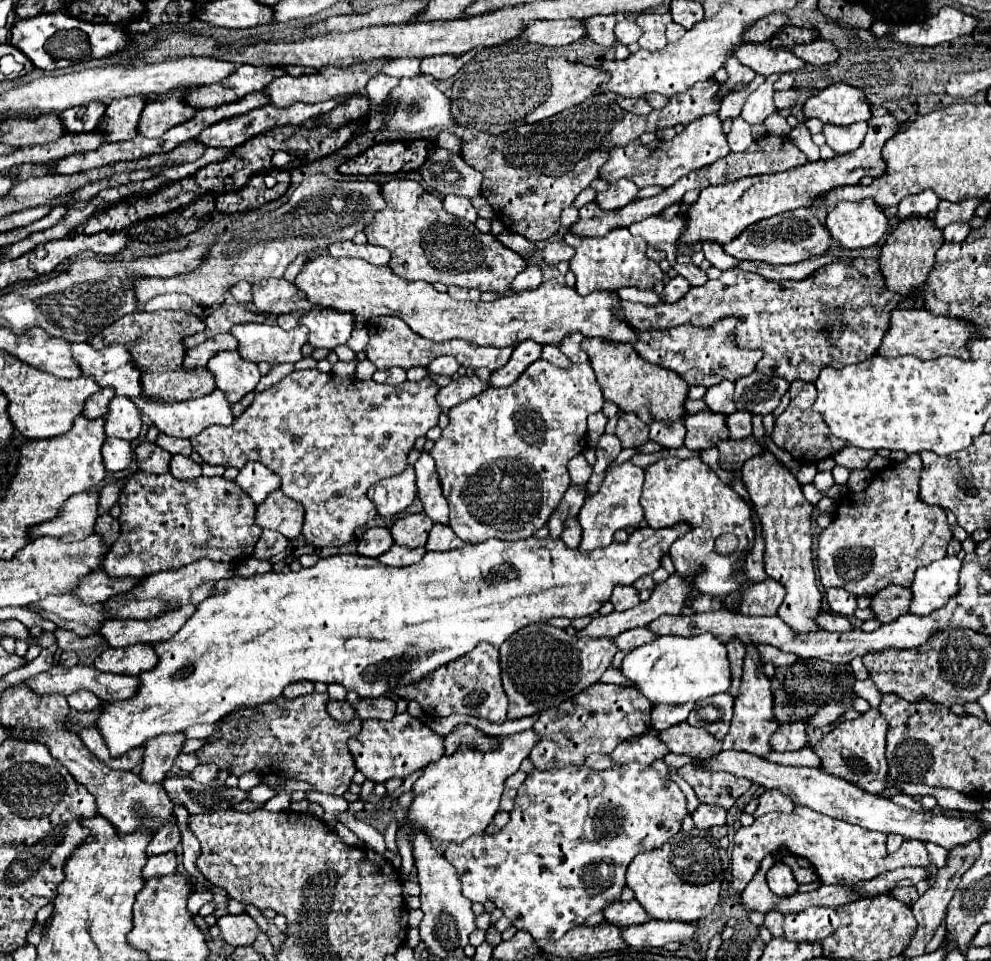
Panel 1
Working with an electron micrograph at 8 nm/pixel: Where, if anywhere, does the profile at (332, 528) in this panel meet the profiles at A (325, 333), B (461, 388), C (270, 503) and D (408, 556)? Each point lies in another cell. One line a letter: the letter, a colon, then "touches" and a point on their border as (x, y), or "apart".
A: apart
B: touches (435, 399)
C: touches (300, 504)
D: apart

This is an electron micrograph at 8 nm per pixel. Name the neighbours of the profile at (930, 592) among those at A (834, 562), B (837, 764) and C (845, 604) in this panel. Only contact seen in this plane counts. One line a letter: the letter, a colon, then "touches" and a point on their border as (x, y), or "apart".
A: touches (923, 566)
B: apart
C: apart

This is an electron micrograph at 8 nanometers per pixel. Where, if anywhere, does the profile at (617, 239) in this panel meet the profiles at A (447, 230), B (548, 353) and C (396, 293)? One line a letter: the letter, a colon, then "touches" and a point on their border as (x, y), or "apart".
A: apart
B: apart
C: touches (592, 291)

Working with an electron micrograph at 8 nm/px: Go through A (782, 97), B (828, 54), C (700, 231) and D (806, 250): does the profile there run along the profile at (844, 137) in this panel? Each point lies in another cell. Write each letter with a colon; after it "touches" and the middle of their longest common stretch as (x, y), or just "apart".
A: apart
B: apart
C: touches (860, 143)
D: apart

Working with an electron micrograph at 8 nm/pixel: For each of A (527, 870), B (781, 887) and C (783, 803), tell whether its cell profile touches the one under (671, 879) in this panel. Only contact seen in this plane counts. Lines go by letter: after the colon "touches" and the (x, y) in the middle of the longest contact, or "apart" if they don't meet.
A: touches (647, 850)
B: apart
C: apart

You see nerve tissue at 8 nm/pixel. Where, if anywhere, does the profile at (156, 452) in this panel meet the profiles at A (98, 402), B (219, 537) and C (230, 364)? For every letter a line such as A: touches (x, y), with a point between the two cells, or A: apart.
A: apart
B: touches (152, 473)
C: apart

